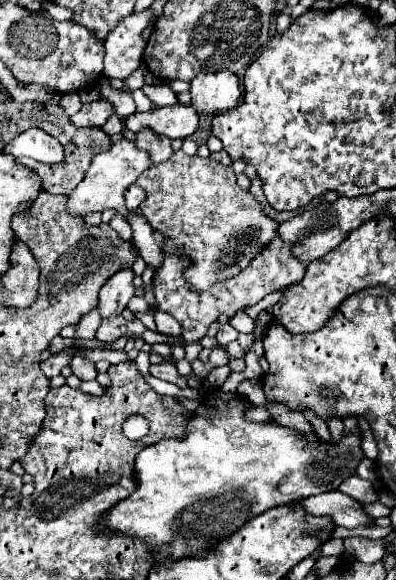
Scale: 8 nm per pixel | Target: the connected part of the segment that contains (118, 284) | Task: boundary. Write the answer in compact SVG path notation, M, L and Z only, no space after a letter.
M121 269L113 279L107 279L107 283L99 291L99 309L101 317L107 319L111 315L121 313L129 299L135 295L135 285L133 285L133 269Z

